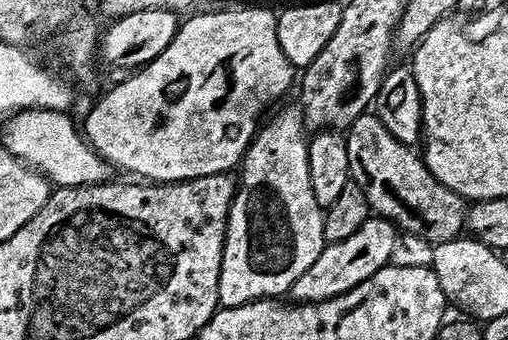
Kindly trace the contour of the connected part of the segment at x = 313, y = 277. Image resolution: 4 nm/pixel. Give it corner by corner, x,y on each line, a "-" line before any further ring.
367,218
346,239
336,243
325,243
322,254
314,258
314,266
310,266
306,274
302,274
292,283
291,299
305,304
317,304
340,296
346,290
366,282
370,274
385,267
393,259
392,251
396,248
396,235
398,235
398,229
389,220

